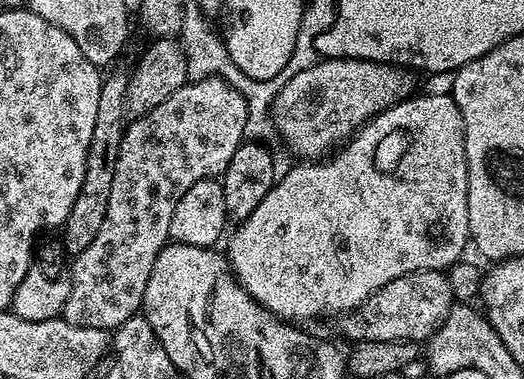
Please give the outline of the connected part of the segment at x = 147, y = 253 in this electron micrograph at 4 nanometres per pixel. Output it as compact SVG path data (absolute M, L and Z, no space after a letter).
M219 76L206 80L187 82L167 102L159 102L155 110L136 117L126 127L119 158L115 162L115 179L111 185L111 198L107 202L107 218L95 242L80 252L71 271L71 294L65 303L63 319L75 326L115 330L123 322L142 311L143 294L147 290L147 278L155 266L155 258L170 243L171 214L179 206L179 198L195 186L195 182L224 176L235 150L246 139L245 127L249 121L249 107L245 96Z

